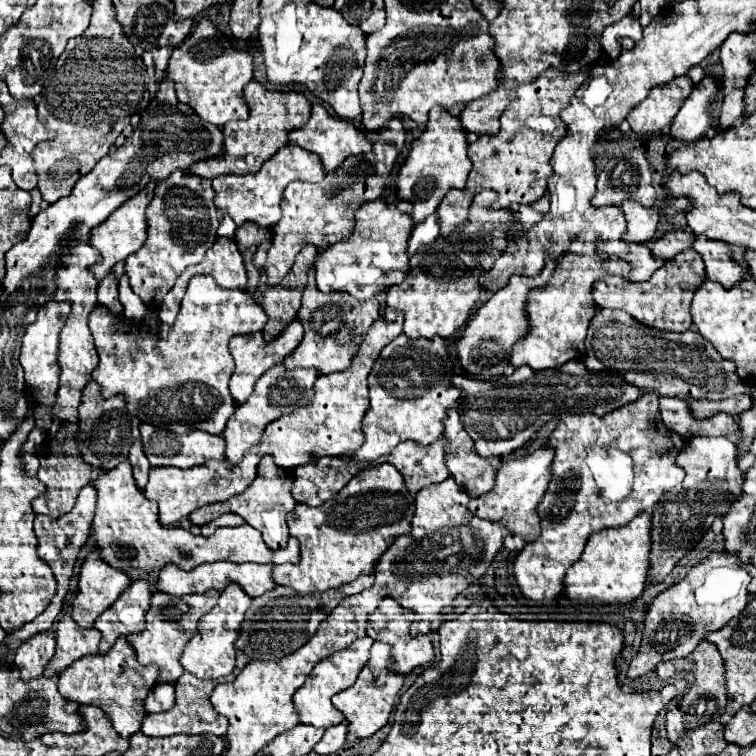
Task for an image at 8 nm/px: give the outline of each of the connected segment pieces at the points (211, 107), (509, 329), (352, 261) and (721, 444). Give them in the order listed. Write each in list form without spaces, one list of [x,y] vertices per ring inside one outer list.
[[[202,18],[186,36],[186,40],[174,48],[168,62],[168,78],[176,84],[178,100],[190,104],[194,112],[212,124],[224,126],[232,120],[242,120],[248,116],[244,100],[244,84],[252,80],[254,58],[246,50],[238,50],[230,44],[208,18]]]
[[[546,258],[544,268],[538,276],[512,276],[508,284],[500,290],[496,290],[490,300],[478,306],[478,310],[472,314],[472,320],[468,322],[456,350],[458,350],[458,360],[462,366],[480,378],[496,378],[502,376],[504,370],[510,366],[510,352],[514,342],[520,340],[520,336],[526,336],[530,328],[530,320],[526,316],[526,300],[528,292],[534,288],[544,288],[550,282],[550,276],[554,274],[556,268],[556,258]]]
[[[382,198],[362,204],[356,212],[356,228],[350,240],[342,240],[330,246],[316,262],[316,284],[322,292],[344,290],[358,300],[374,298],[390,286],[404,280],[410,272],[410,256],[406,252],[414,222],[410,214],[398,210],[398,206],[384,202]]]
[[[692,438],[678,454],[678,464],[686,470],[684,482],[666,494],[652,510],[652,554],[648,582],[662,582],[674,564],[696,546],[716,518],[730,512],[730,504],[742,496],[744,472],[738,468],[740,456],[736,444],[720,438]]]

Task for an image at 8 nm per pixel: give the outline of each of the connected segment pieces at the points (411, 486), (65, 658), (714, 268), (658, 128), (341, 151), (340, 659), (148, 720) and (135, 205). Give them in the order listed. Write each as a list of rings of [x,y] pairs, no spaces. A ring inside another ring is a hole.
[[[444,436],[428,446],[420,446],[420,444],[406,440],[406,442],[398,444],[398,448],[394,448],[394,452],[384,456],[384,462],[390,462],[392,466],[396,466],[400,470],[410,494],[414,496],[426,484],[442,482],[450,476],[450,472],[446,468],[444,448],[446,448]]]
[[[66,612],[56,624],[56,654],[48,662],[44,676],[62,672],[66,666],[86,654],[98,654],[100,636],[102,634],[96,628],[78,628],[70,612]]]
[[[696,236],[694,250],[702,256],[706,264],[706,278],[714,282],[736,282],[744,280],[744,268],[732,258],[730,246],[718,240],[708,240],[706,236]]]
[[[678,76],[672,82],[654,88],[642,104],[628,114],[628,124],[636,134],[658,134],[670,126],[684,100],[690,96],[694,82],[688,76]]]
[[[316,104],[312,108],[312,118],[302,128],[298,128],[296,132],[290,132],[290,144],[298,144],[308,152],[320,154],[320,160],[326,172],[334,172],[336,168],[340,168],[346,156],[362,156],[362,152],[370,152],[372,148],[372,142],[366,138],[362,130],[358,130],[354,124],[338,116],[330,116],[330,112],[322,104]]]
[[[364,636],[360,640],[356,640],[350,648],[344,648],[344,652],[334,652],[334,656],[320,660],[314,666],[314,672],[310,672],[310,676],[306,678],[306,684],[302,688],[298,688],[298,692],[294,694],[294,706],[300,714],[300,722],[302,724],[312,724],[316,728],[328,728],[334,724],[342,722],[342,714],[334,708],[332,704],[332,696],[344,688],[350,688],[356,682],[358,672],[362,670],[362,666],[368,662],[368,652],[372,646],[372,638]]]
[[[182,674],[175,683],[176,704],[170,712],[148,714],[142,720],[142,732],[146,736],[172,736],[172,734],[216,734],[224,736],[228,728],[228,720],[214,712],[210,694],[214,690],[214,680],[198,680],[192,674]]]
[[[154,182],[146,188],[142,188],[136,196],[132,196],[126,204],[122,204],[116,212],[112,212],[100,226],[96,226],[92,230],[92,238],[90,238],[90,246],[94,246],[100,254],[102,254],[102,260],[94,266],[90,266],[90,270],[94,272],[94,276],[98,280],[102,280],[112,268],[116,262],[120,260],[126,260],[128,254],[134,254],[146,240],[146,208],[152,200],[152,192],[154,192]]]

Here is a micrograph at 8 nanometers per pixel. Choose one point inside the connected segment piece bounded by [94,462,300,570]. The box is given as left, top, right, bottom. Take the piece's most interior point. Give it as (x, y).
(126, 526)

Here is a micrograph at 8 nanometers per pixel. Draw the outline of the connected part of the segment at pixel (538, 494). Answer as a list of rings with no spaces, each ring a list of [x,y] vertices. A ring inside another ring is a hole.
[[[546,444],[520,458],[504,460],[496,474],[496,486],[490,492],[474,498],[468,504],[468,508],[480,518],[502,522],[504,526],[508,526],[508,530],[512,534],[522,534],[526,542],[532,542],[540,534],[540,518],[538,518],[536,506],[542,500],[542,496],[546,494],[546,488],[550,484],[552,460],[554,460],[554,448],[550,448]]]

